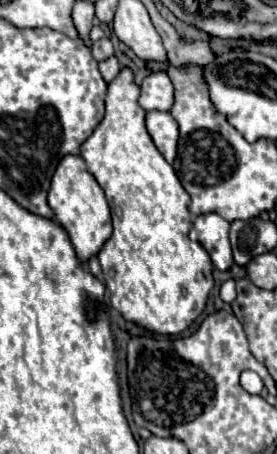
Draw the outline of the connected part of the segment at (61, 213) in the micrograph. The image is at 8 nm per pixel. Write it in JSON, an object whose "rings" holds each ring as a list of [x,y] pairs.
{"rings":[[[81,156],[61,158],[51,178],[49,206],[55,212],[55,222],[69,234],[77,258],[87,264],[87,260],[95,256],[111,236],[111,210],[101,186],[97,184],[95,176],[85,168],[85,160],[81,160]]]}

